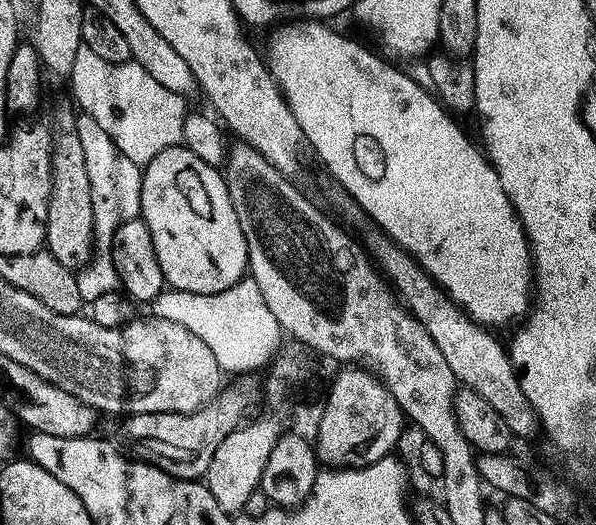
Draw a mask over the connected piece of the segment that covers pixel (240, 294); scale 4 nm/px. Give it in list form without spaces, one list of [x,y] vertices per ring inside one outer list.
[[[249,276],[232,284],[232,288],[224,288],[224,292],[211,294],[167,288],[148,303],[148,310],[153,317],[182,324],[188,332],[192,332],[192,336],[200,336],[200,340],[208,344],[212,356],[216,356],[218,367],[230,376],[246,376],[254,372],[250,370],[260,369],[273,356],[278,340],[284,336],[256,280]]]

